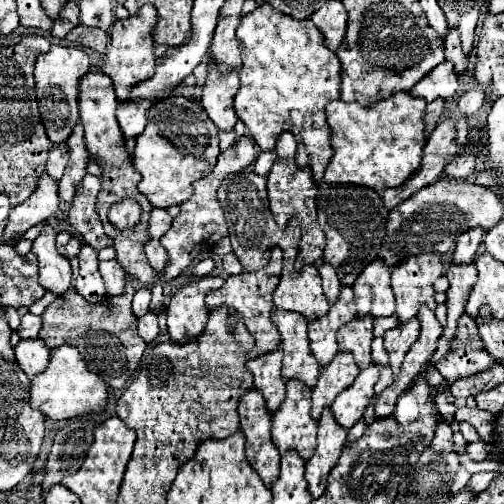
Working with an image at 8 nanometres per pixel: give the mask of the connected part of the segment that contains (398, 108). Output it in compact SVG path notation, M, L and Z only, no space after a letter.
M406 91L390 95L372 107L344 101L328 103L326 115L328 125L332 127L334 157L324 173L324 181L350 183L370 187L374 191L406 183L418 171L426 145L424 107L424 99L416 99Z

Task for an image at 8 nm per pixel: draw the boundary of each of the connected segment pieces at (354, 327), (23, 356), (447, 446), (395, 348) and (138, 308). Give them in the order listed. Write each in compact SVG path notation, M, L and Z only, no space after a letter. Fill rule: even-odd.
M370 315L356 317L354 321L340 327L340 331L338 331L338 349L352 353L354 361L360 369L364 369L372 363L372 355L370 355L372 323L374 323L374 319Z
M22 339L16 347L16 361L28 377L42 373L48 367L50 349L46 353L46 343L42 339Z
M440 421L436 425L436 433L432 439L432 447L440 449L440 451L452 451L454 449L454 441L452 441L452 429L446 421Z
M410 319L408 323L398 325L396 329L384 333L384 349L390 355L390 367L392 367L394 379L400 373L400 365L404 361L404 355L408 353L408 349L412 347L412 343L418 337L420 337L420 323L418 323L418 319Z
M142 287L136 291L134 295L134 303L132 303L132 311L136 317L142 317L146 311L148 311L148 305L150 305L150 289Z

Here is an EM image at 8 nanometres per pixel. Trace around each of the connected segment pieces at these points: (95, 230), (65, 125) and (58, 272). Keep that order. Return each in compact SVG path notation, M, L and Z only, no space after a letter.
M84 175L84 179L76 187L76 195L72 199L68 221L74 227L74 233L82 237L82 241L96 251L110 247L112 239L104 235L102 223L96 215L96 195L100 191L100 179L94 175Z
M52 45L48 53L40 55L34 65L34 79L36 79L36 99L40 117L46 129L46 135L52 143L62 143L72 133L74 125L80 119L78 113L78 85L80 79L90 71L90 59L84 49L78 47L64 47Z
M44 223L44 231L42 235L34 241L32 251L38 257L38 283L46 289L52 291L56 297L64 295L70 289L70 281L72 281L72 269L70 263L64 255L58 253L56 245L56 231L52 225Z

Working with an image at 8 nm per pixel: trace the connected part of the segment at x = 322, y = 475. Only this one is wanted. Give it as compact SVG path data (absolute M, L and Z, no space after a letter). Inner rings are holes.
M324 409L318 425L318 447L316 455L306 463L308 491L316 499L326 489L326 477L330 469L338 463L338 457L346 445L346 429L342 429L332 411Z

